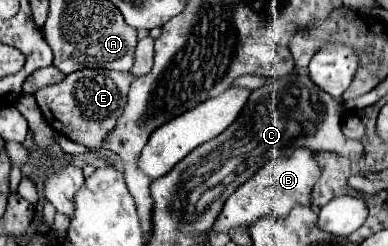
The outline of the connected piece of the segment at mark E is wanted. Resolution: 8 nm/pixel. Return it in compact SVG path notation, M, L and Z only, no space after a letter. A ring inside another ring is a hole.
M80 69L66 75L62 83L48 89L40 89L34 97L40 105L46 123L54 131L78 143L84 143L90 149L98 149L104 137L114 129L116 119L122 115L128 89L134 79L136 77L132 73L120 73L110 69ZM68 89L72 89L72 93Z

